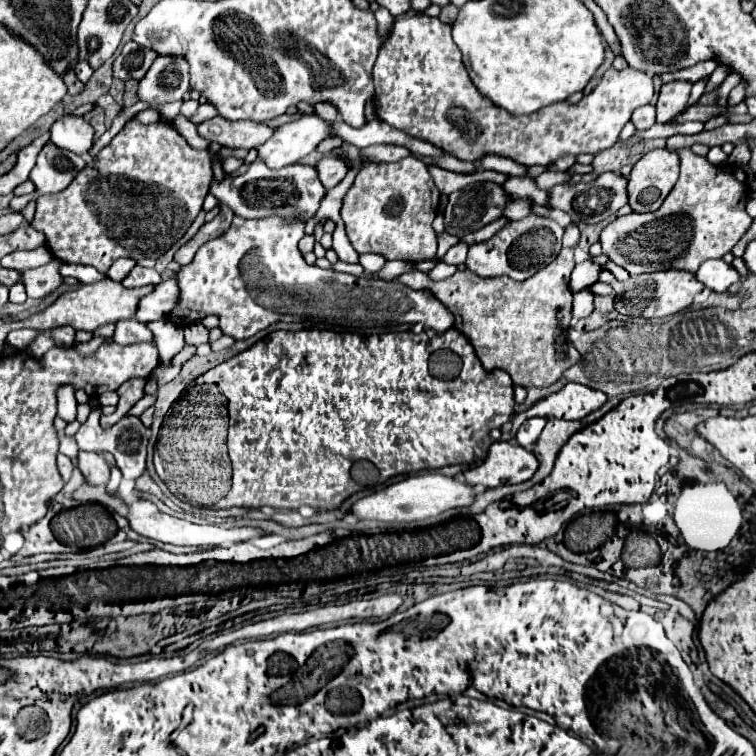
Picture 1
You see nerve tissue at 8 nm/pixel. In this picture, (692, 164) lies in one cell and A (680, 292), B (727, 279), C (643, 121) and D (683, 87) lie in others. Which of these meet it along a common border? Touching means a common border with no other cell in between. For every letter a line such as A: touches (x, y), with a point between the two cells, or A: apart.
A: touches (664, 270)
B: touches (707, 260)
C: apart
D: apart

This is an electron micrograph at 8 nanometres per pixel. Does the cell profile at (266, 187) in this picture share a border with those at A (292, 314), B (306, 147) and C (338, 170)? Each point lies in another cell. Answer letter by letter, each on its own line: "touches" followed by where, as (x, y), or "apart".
A: touches (268, 217)
B: touches (278, 168)
C: touches (319, 178)

